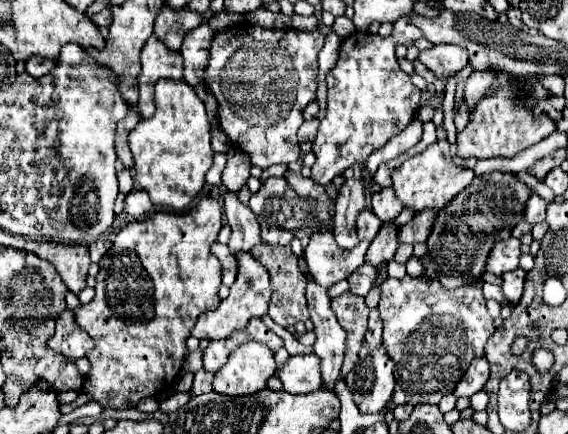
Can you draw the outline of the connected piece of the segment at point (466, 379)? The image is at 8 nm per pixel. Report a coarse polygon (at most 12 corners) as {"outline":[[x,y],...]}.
{"outline":[[474,358],[458,382],[456,396],[472,396],[488,380],[488,360]]}

